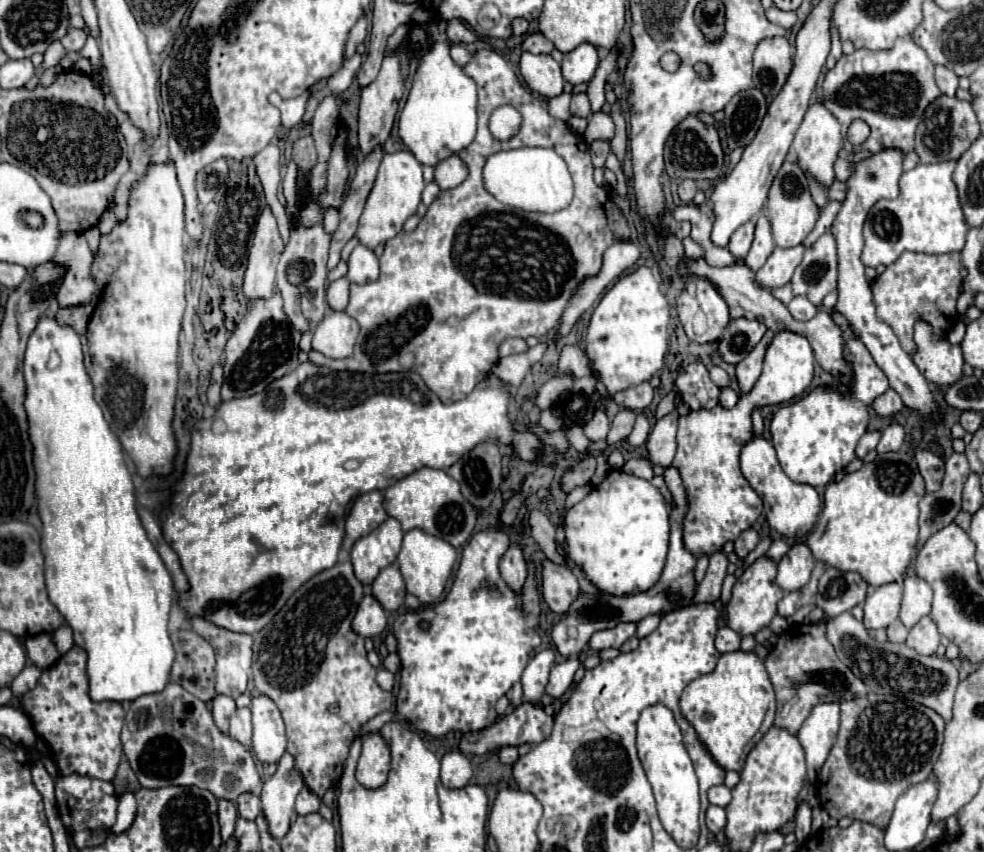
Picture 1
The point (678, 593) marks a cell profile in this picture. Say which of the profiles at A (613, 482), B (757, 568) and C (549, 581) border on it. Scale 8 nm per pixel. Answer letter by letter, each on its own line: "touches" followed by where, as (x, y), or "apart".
A: touches (660, 573)
B: apart
C: touches (571, 604)

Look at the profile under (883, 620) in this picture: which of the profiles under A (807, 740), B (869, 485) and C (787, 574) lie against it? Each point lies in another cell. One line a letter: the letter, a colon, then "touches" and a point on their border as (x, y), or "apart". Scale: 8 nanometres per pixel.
A: apart
B: touches (886, 583)
C: apart

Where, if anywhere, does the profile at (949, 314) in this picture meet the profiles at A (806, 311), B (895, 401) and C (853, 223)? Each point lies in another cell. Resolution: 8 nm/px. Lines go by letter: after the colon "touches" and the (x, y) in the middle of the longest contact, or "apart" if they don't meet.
A: apart
B: apart
C: touches (886, 323)

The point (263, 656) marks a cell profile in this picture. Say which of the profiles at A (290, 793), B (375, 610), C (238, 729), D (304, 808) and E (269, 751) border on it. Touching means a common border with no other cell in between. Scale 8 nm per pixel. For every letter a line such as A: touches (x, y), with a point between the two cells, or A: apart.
A: touches (297, 767)
B: touches (354, 617)
C: apart
D: touches (313, 792)
E: touches (280, 714)

